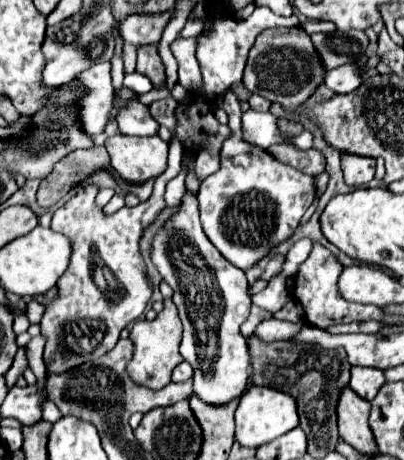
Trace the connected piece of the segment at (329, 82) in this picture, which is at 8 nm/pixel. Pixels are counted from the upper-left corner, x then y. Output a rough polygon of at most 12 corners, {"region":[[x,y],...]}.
{"region":[[357,65],[325,73],[333,93],[351,93],[361,85]]}

